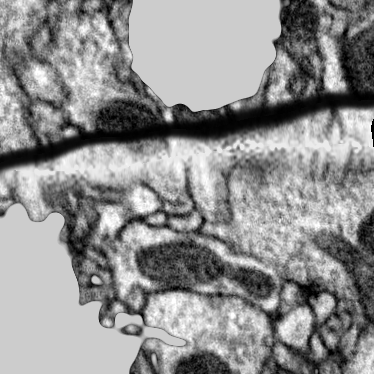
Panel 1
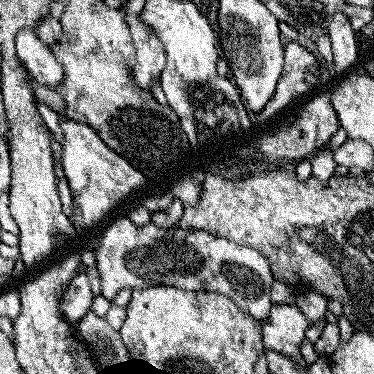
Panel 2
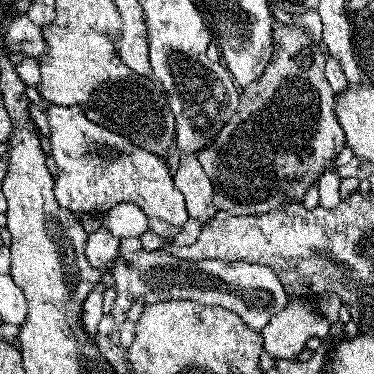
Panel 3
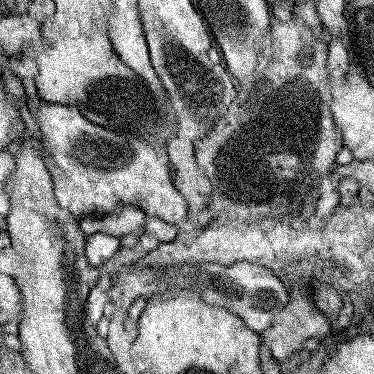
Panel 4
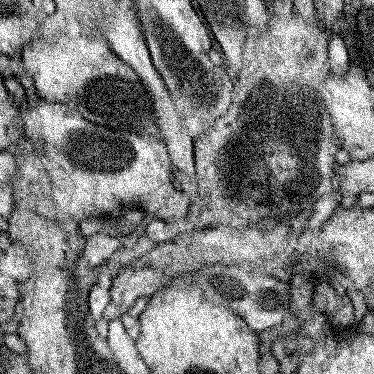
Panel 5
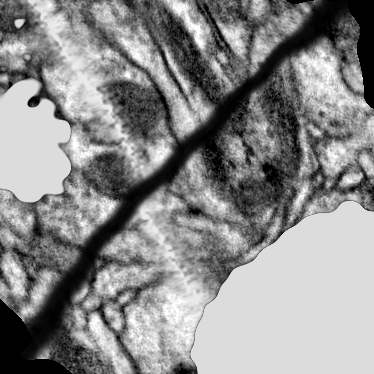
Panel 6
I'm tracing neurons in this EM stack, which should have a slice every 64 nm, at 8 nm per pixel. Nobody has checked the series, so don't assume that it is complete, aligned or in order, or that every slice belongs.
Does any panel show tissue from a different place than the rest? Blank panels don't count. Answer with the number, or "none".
none

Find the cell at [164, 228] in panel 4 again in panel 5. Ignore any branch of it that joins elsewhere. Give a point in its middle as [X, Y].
[157, 232]

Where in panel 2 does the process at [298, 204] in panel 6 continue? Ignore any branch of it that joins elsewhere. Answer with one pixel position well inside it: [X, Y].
[324, 166]

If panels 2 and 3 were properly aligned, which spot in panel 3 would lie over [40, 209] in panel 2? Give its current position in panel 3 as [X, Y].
[29, 188]

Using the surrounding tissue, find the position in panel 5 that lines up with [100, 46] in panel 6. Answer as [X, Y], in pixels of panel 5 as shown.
[88, 42]

